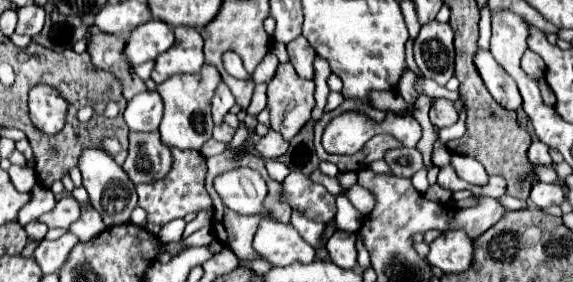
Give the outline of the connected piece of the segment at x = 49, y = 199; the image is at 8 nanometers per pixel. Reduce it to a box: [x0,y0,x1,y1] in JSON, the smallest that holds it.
[17,184,55,226]

